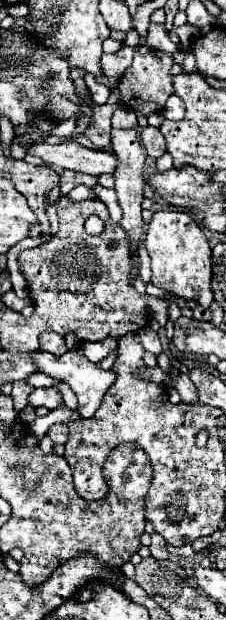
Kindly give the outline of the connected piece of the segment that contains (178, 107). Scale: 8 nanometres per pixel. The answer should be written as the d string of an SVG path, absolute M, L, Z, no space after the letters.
M172 93L168 97L168 103L164 107L164 117L166 119L172 119L172 121L184 119L184 103L182 103L182 99L176 93Z

